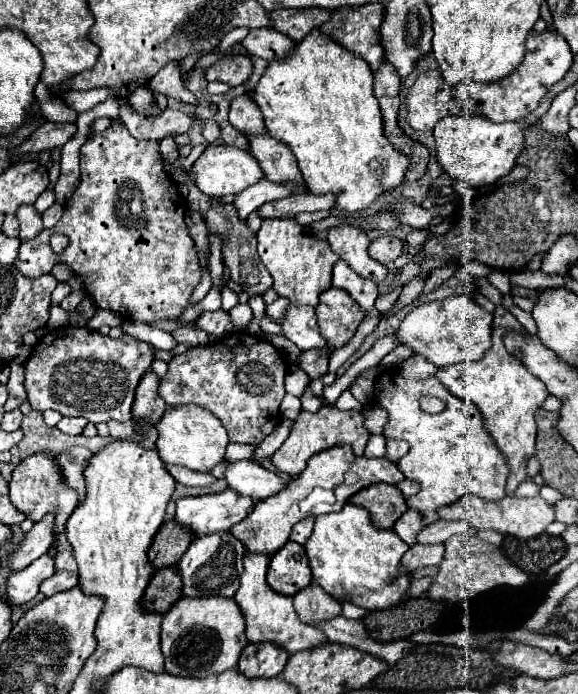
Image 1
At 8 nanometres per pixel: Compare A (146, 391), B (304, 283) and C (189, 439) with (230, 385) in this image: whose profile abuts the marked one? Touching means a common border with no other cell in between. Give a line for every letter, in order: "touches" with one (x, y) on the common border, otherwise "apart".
A: touches (160, 395)
B: apart
C: touches (209, 411)

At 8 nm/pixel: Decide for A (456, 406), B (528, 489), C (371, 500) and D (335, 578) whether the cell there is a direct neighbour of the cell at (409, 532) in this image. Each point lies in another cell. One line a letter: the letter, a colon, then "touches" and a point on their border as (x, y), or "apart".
A: touches (419, 513)
B: apart
C: touches (399, 518)
D: touches (400, 537)

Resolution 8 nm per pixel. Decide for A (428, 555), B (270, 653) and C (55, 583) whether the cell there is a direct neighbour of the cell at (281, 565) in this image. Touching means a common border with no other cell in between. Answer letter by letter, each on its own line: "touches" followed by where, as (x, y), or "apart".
A: apart
B: apart
C: apart

